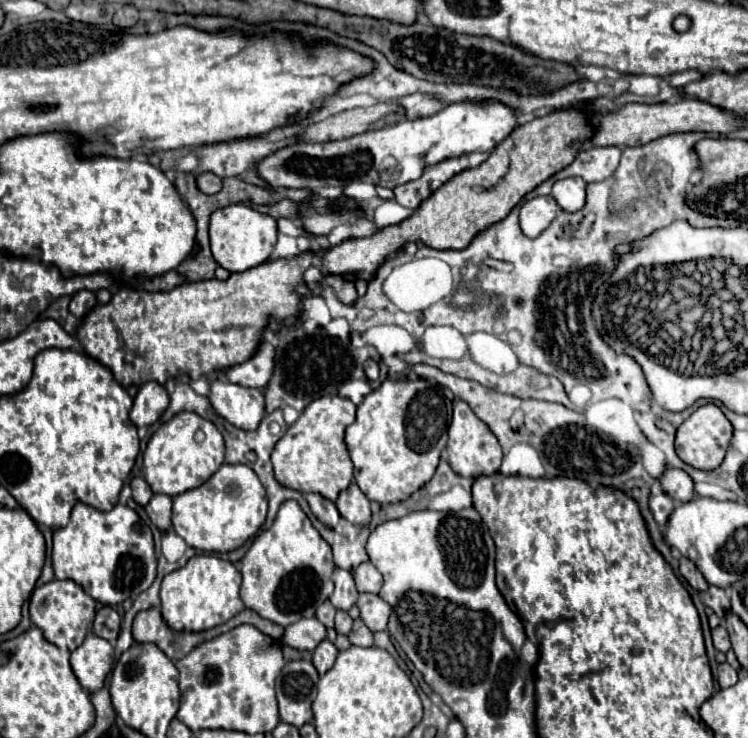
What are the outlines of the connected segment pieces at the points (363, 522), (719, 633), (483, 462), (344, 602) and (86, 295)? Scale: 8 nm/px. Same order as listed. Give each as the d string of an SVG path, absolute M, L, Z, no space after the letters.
M351 482L349 488L345 488L343 492L339 492L335 506L337 506L339 514L355 526L367 526L371 520L369 498L359 490L359 486L355 482Z
M717 626L717 628L713 630L713 644L715 644L715 648L721 650L721 652L727 652L727 650L731 648L729 634L727 634L725 626Z
M457 400L453 406L453 422L449 426L449 442L447 442L447 454L449 454L449 464L453 472L459 476L481 476L481 474L493 474L501 466L501 446L495 438L495 434L489 430L489 426L475 416L475 412L465 404L463 400Z
M335 568L333 570L331 580L335 584L335 592L331 594L329 602L337 608L337 610L349 610L355 602L357 602L357 588L355 588L355 582L353 582L353 576L351 572L347 570L341 570L341 568Z
M81 290L81 292L75 292L75 294L73 294L71 304L69 304L69 310L71 310L77 318L83 318L95 304L97 304L95 292L91 292L91 290Z

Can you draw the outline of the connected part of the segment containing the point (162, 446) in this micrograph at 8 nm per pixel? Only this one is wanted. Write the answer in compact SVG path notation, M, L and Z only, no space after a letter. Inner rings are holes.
M179 412L169 422L161 424L143 452L143 476L155 494L177 496L195 486L201 486L223 464L223 436L213 422L195 412ZM203 432L203 436L199 434Z

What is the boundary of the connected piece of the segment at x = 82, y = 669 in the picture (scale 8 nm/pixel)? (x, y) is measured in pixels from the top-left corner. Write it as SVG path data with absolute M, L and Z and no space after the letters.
M89 632L83 644L71 652L71 668L77 670L77 680L89 692L101 690L107 674L115 664L113 648L107 640Z

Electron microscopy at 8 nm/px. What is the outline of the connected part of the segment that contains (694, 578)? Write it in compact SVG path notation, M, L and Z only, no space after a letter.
M681 558L681 566L679 566L679 572L683 574L683 578L695 588L695 590L707 590L709 588L709 584L707 584L707 580L703 578L703 574L697 570L697 566L691 562L691 560L687 560L687 558Z

